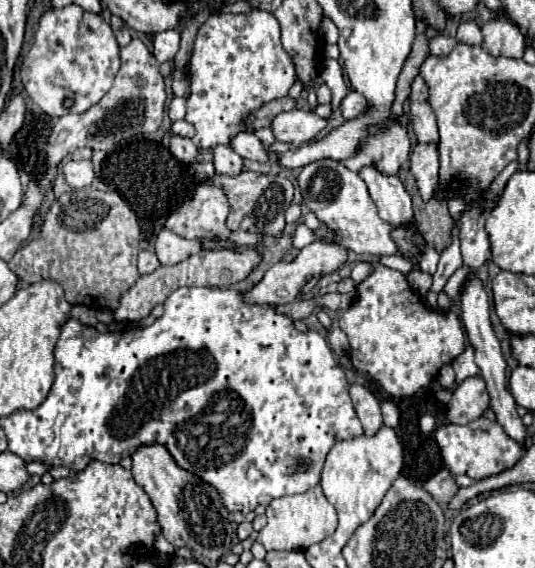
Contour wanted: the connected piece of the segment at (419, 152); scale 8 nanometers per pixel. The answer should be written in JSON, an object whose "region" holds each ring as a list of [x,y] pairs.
{"region":[[[418,144],[410,156],[422,200],[430,200],[438,188],[438,144]]]}

